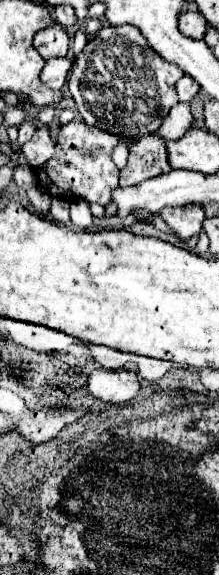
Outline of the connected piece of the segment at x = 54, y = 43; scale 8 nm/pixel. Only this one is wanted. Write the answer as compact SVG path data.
M52 25L52 27L46 27L44 31L38 31L34 35L34 47L36 51L44 57L44 59L52 59L52 57L66 57L68 53L68 35L66 31L60 27L60 25Z

